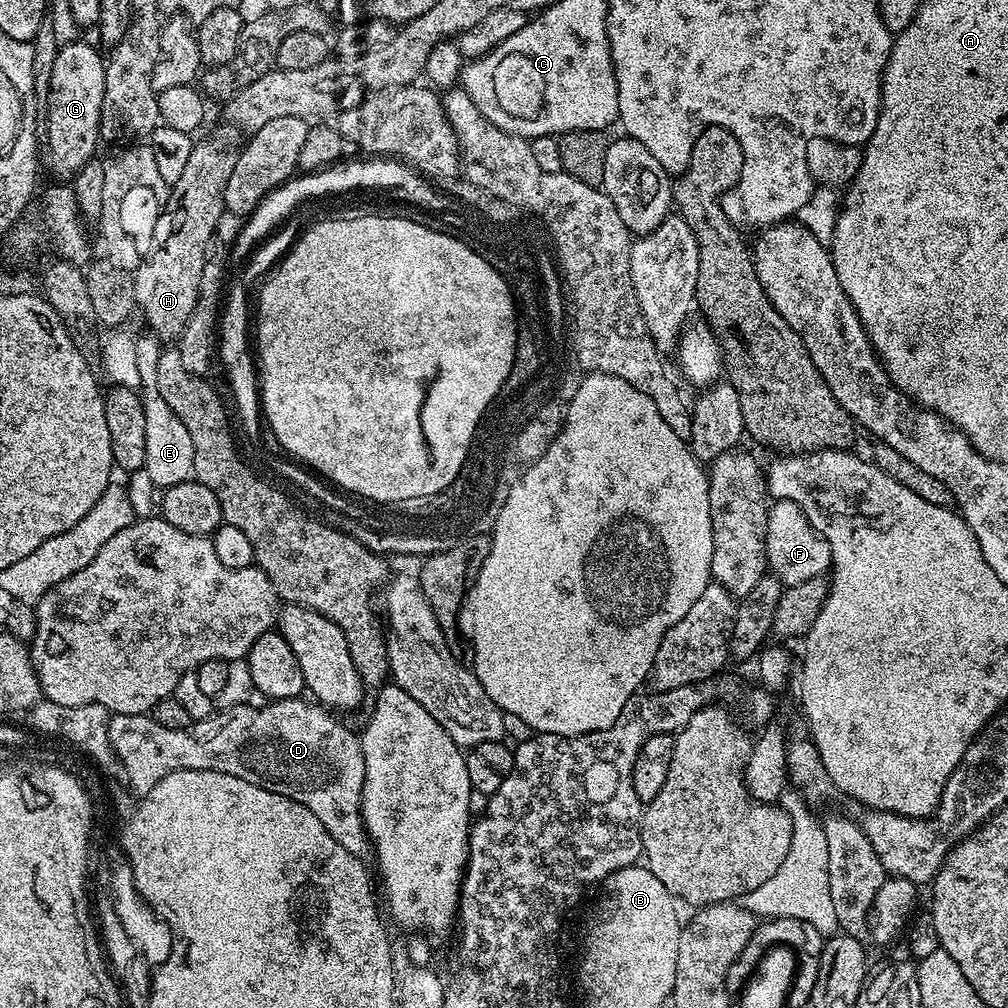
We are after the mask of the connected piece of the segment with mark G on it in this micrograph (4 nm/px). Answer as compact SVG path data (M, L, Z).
M68 44L59 49L54 60L54 72L50 77L49 110L46 112L46 122L43 131L48 131L48 160L57 172L57 177L72 178L88 161L97 155L96 144L100 138L100 107L104 93L104 65L103 55L99 56L88 44Z

